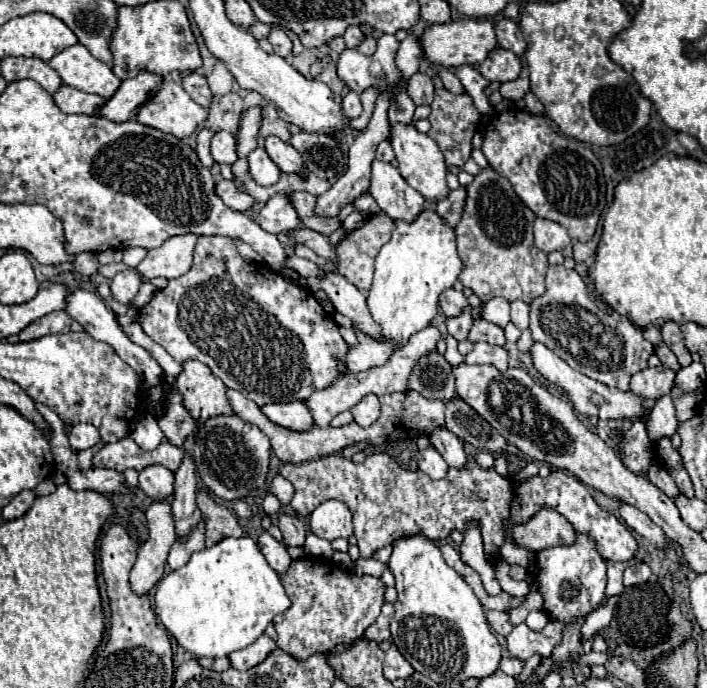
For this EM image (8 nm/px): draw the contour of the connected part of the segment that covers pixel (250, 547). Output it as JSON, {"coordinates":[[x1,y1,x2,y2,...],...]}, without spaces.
{"coordinates":[[224,537,220,543,192,553,190,561,168,573,156,589,156,615,164,627,176,637,176,641,196,657,228,657,232,651,244,649,254,643,272,621,274,615,290,607,290,599,284,593,282,581,276,571,264,559,258,543,252,537]]}

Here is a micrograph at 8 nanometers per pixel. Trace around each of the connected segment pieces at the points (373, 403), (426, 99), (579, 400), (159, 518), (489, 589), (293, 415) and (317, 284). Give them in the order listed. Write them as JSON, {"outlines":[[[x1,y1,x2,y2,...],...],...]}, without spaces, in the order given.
{"outlines":[[[368,395,358,405,354,405,350,413,354,415,354,421,360,427,370,427,380,417,380,401,376,395]],[[418,71,416,75,412,75,406,83,406,89,416,105,430,105,434,99,434,83,426,73]],[[534,343,534,347,530,349,530,355,532,355,532,361,534,361,534,367,552,383,556,383,558,387,562,387,574,409,578,413,584,413,584,415,590,415,590,417,598,417,598,419,630,419,630,421,644,421,648,423,648,411,646,407,642,405,642,397,634,395,632,391,616,391,614,387,608,387,600,381,594,381,586,375,582,375,580,371,572,369,566,361,562,361,554,351,550,351,546,345,542,343]],[[168,501,152,503,146,509,146,519,148,519,150,537,140,547,138,561,134,563,130,573,130,585,138,595,148,593,162,579,168,551,176,541,172,507]],[[476,521,468,523,468,527,464,529,464,541,460,545,460,555,462,555,464,563,468,563,472,569,476,569,480,573,484,589,488,595,500,595,502,593,502,587,494,575,494,567,484,555,482,533,480,533,480,525]],[[304,401,272,403,272,405,264,405,262,411,268,419,292,431,310,431,314,427,312,413,308,411,308,405]],[[326,273,324,279,310,277,308,287,312,291,324,289,338,313,352,319,354,327,360,327,360,331,364,331,364,335,372,335,372,337,380,339,380,325,374,323,374,319,368,311,364,293,358,291,352,283,348,283,342,275]]]}

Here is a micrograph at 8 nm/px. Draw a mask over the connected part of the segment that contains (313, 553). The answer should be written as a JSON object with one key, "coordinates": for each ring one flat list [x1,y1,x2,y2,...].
{"coordinates":[[308,533,306,537,306,545,304,545,304,551,308,557,322,557,322,559,332,559,334,555,334,549,330,545,330,541,324,541,320,537,316,537,314,533]]}

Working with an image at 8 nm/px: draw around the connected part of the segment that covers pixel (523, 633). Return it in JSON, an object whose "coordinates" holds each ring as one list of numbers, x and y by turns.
{"coordinates":[[550,621,538,633,534,633,532,629,528,629,526,623,520,623,506,637,510,655,512,657,518,657,522,661,530,659,532,655,550,657,554,645,558,645,560,639,562,639,562,623,558,623,558,621]]}

